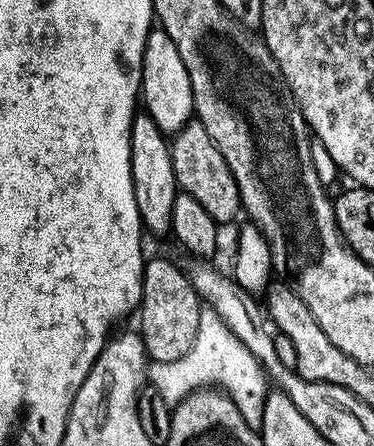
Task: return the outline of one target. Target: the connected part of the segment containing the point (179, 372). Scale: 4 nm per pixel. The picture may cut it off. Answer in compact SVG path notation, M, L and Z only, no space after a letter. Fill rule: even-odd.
M209 306L203 307L200 314L200 330L196 334L196 342L192 342L192 350L188 350L184 358L176 358L176 362L151 363L148 380L156 390L160 390L164 402L172 406L180 403L190 392L217 386L232 398L232 402L236 402L236 410L240 410L245 420L261 422L264 418L262 366L255 361L248 346L228 330L226 323Z

